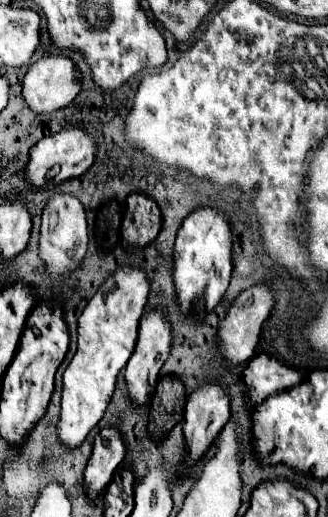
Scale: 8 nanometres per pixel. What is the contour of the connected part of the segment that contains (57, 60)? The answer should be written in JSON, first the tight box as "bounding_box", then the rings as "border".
{"bounding_box":[23,55,81,113],"border":[[[49,55],[41,57],[37,63],[33,63],[23,79],[23,97],[31,111],[35,113],[51,113],[61,107],[67,107],[77,93],[81,91],[81,73],[77,71],[75,63],[69,57],[63,55]]]}

